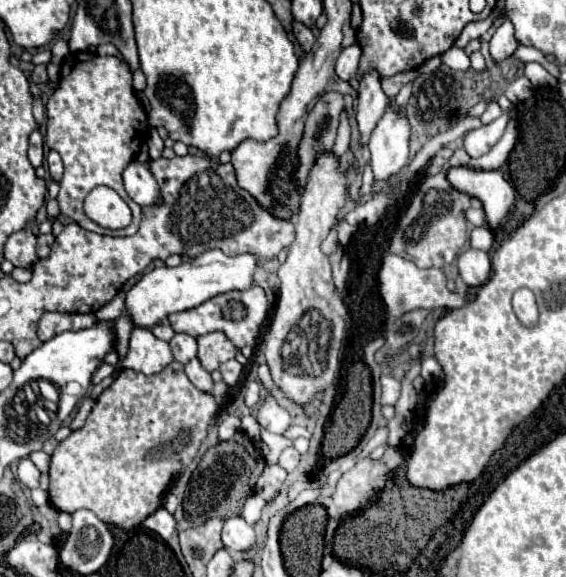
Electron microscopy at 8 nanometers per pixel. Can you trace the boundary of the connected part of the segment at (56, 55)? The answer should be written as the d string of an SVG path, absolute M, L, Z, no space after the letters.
M58 39L54 45L52 45L52 63L62 63L62 59L70 53L68 49L68 41L66 39Z

